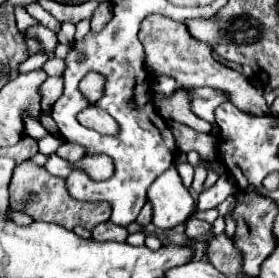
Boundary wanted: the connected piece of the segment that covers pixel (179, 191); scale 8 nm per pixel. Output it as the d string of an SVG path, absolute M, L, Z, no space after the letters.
M174 166L160 174L156 182L152 182L152 186L148 188L148 202L152 204L152 224L162 230L184 224L190 216L196 216L208 224L218 218L216 210L196 210L196 204L190 192L184 188Z

